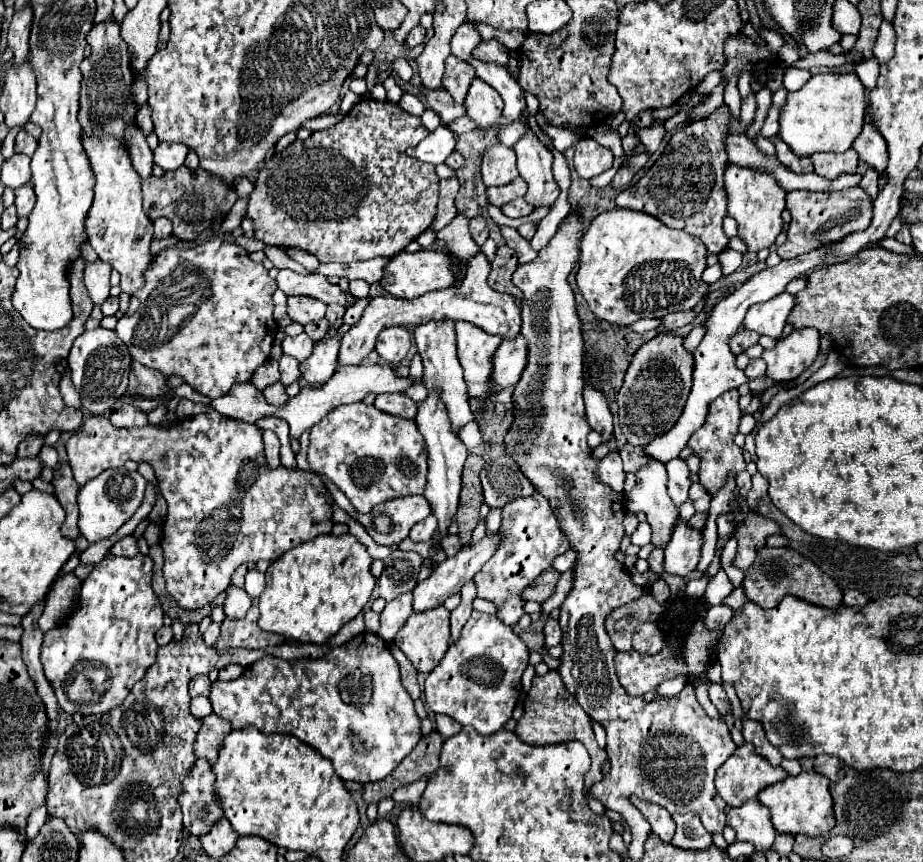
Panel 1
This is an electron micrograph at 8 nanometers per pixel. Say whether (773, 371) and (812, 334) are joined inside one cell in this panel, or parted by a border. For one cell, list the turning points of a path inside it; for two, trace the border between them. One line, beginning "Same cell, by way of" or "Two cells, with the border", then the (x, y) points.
Same cell, by way of (794, 356)

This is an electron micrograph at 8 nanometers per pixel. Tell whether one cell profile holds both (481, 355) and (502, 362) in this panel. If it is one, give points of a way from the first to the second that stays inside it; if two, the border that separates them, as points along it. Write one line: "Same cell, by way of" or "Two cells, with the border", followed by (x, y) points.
Two cells, with the border (489, 397), (487, 381), (488, 378), (491, 376), (492, 354), (495, 354), (495, 351), (499, 348), (499, 345), (502, 343), (502, 340)

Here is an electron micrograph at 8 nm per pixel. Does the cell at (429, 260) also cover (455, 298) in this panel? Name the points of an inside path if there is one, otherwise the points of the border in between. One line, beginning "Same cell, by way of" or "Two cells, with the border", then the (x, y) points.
Two cells, with the border (390, 295), (399, 299), (411, 300), (422, 297), (425, 293), (430, 293), (431, 291), (457, 286), (466, 277), (468, 271), (466, 262)

